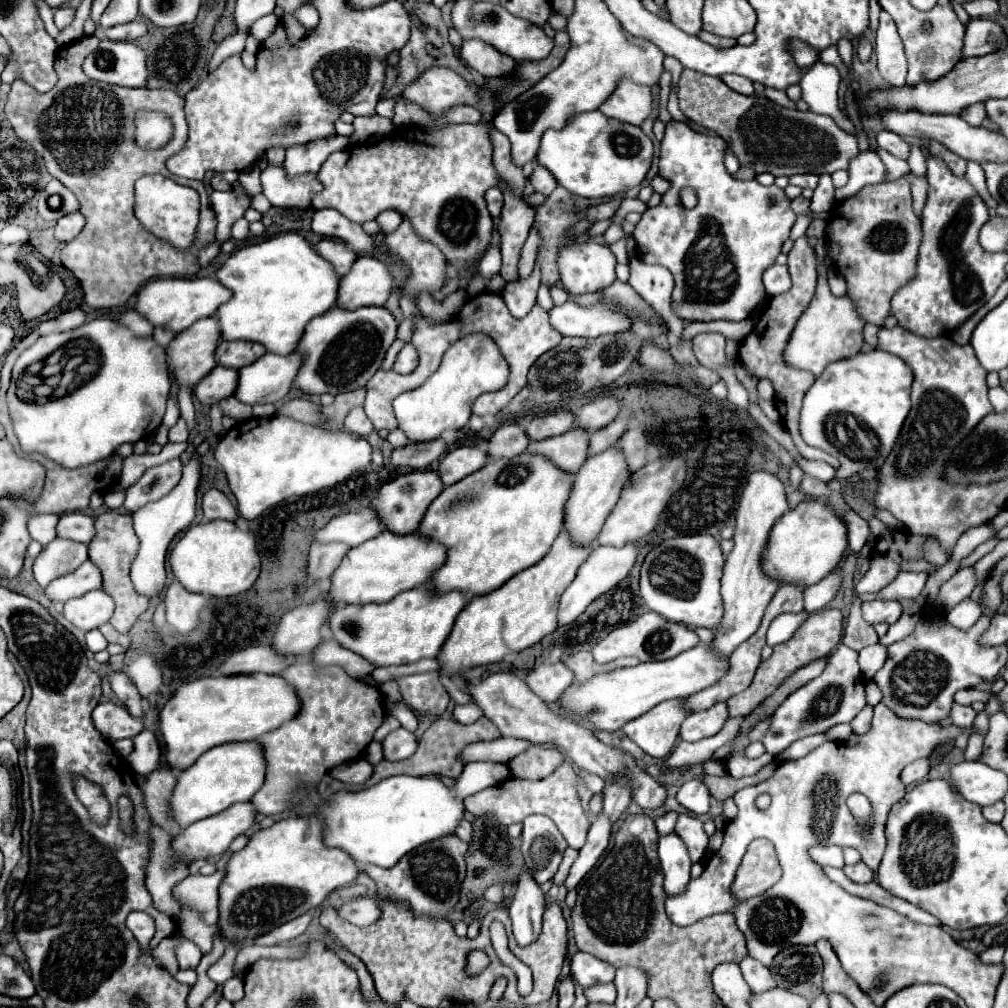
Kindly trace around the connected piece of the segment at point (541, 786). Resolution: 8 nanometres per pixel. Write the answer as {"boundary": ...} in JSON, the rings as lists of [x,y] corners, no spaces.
{"boundary":[[[562,762],[562,766],[556,768],[552,772],[552,776],[548,776],[544,780],[538,780],[538,782],[532,782],[532,780],[504,780],[498,786],[492,786],[492,788],[486,788],[484,792],[468,796],[464,806],[474,816],[494,814],[498,818],[498,822],[504,824],[504,826],[510,826],[514,822],[522,822],[530,814],[544,814],[544,816],[554,820],[554,824],[558,826],[558,830],[566,838],[568,846],[580,850],[586,842],[590,820],[584,814],[584,810],[580,806],[580,800],[578,800],[578,792],[576,792],[576,782],[578,780],[580,778],[572,770],[572,766],[568,762]]]}

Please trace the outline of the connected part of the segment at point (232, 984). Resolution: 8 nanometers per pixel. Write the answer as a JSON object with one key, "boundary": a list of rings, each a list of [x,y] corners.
{"boundary":[[[230,978],[224,986],[222,986],[222,996],[226,998],[226,1000],[230,1000],[230,1002],[236,1002],[236,1000],[240,1000],[242,996],[244,996],[244,982],[240,980],[240,978]]]}

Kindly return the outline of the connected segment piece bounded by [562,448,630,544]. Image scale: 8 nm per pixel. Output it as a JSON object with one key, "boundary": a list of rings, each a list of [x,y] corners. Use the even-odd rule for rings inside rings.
{"boundary":[[[608,448],[606,452],[588,458],[580,466],[580,472],[576,472],[574,476],[574,484],[570,488],[570,496],[564,506],[564,528],[562,528],[572,536],[574,544],[592,544],[592,540],[596,540],[628,476],[630,472],[626,470],[624,456],[616,448]]]}

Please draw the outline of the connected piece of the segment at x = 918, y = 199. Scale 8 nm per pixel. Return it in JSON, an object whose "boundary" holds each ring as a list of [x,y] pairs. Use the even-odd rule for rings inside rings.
{"boundary":[[[908,172],[904,178],[908,178],[910,184],[912,184],[914,212],[916,212],[916,216],[920,216],[922,214],[922,208],[924,208],[924,202],[926,202],[926,178],[924,176],[916,176],[912,172]]]}

